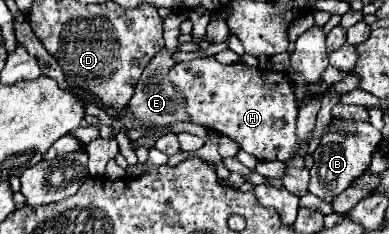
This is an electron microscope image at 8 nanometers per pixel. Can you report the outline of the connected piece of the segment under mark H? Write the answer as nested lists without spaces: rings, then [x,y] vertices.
[[[198,57],[176,63],[168,77],[176,83],[176,91],[184,95],[188,117],[194,123],[234,139],[240,149],[258,161],[288,161],[294,157],[298,103],[292,83],[284,73],[272,69],[260,71],[242,63],[222,65],[214,57]]]

